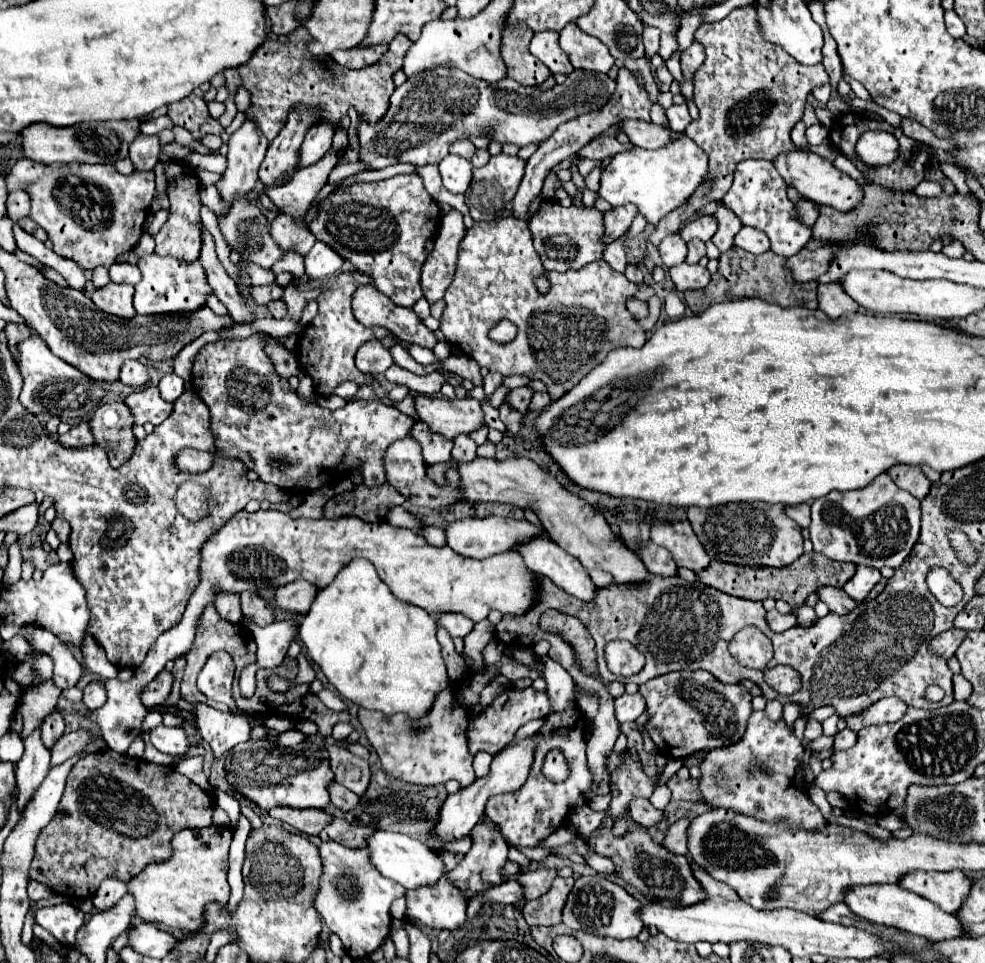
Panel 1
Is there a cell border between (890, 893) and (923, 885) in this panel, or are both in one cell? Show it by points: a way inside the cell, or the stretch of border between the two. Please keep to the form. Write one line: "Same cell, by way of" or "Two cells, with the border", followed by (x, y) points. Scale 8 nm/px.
Two cells, with the border (898, 883), (901, 888), (923, 896), (923, 898), (936, 904), (945, 912), (955, 913)

